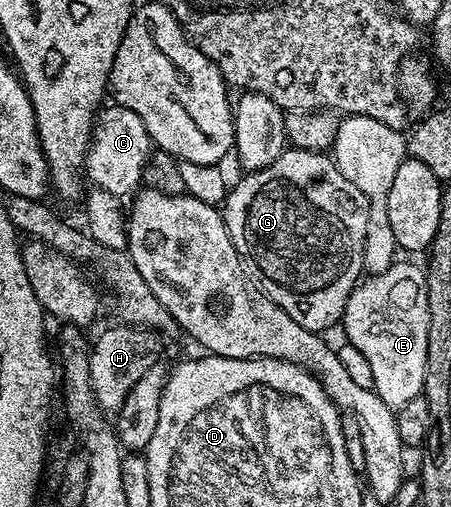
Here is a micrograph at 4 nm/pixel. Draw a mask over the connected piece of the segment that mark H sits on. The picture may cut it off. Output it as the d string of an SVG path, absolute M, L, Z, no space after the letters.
M114 324L114 329L105 329L92 342L89 351L91 367L91 391L97 400L97 407L105 415L116 415L123 407L123 399L131 392L131 387L151 367L162 360L161 341L152 329L137 329L134 325Z

